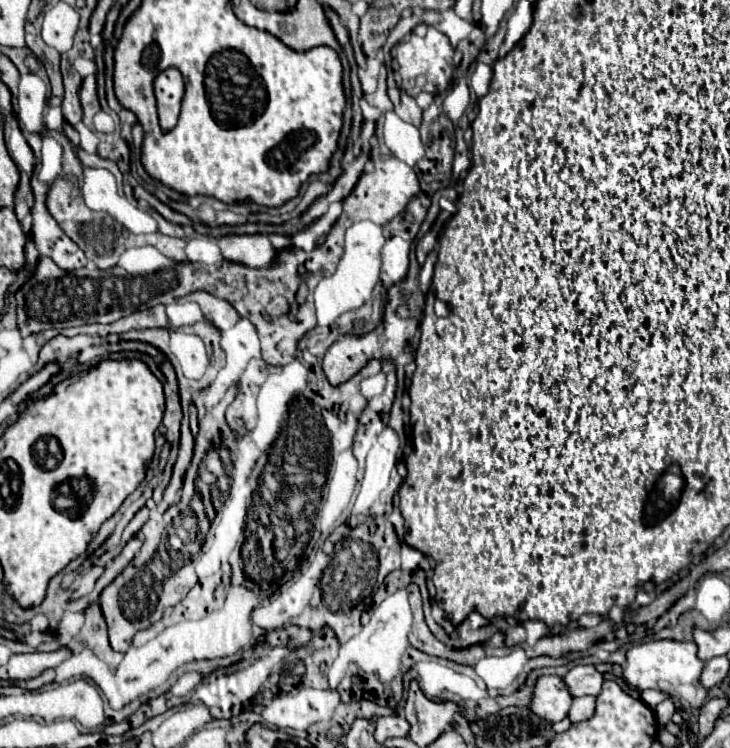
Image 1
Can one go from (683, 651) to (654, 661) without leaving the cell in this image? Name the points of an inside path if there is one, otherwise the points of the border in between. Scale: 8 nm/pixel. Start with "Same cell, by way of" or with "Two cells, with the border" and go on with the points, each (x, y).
Same cell, by way of (670, 666)

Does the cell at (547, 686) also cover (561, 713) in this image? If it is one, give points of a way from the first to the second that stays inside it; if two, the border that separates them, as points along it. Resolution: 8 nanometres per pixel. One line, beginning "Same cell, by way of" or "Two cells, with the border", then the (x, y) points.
Same cell, by way of (560, 698)

